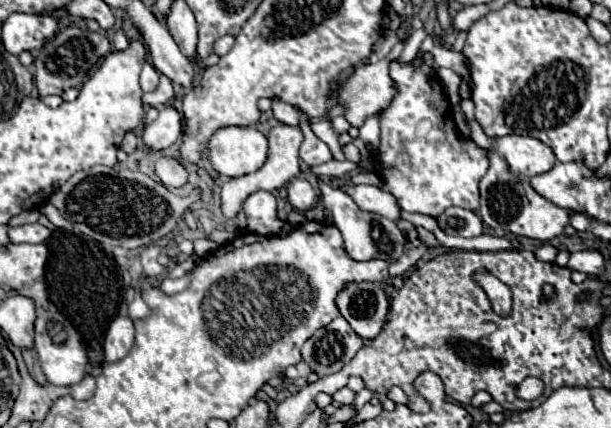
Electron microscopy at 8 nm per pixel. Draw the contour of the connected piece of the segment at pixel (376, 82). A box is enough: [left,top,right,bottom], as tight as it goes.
[336,58,396,128]

